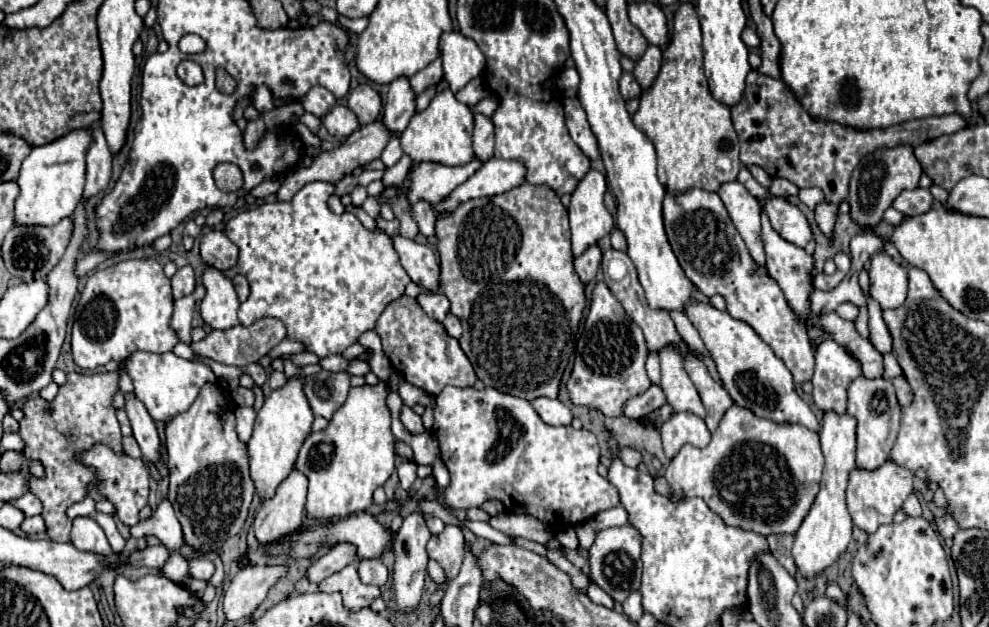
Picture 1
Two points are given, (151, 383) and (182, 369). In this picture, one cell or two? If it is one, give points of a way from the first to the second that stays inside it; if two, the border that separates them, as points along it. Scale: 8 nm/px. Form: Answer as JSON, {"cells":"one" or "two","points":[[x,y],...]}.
{"cells":"one","points":[[166,377]]}

